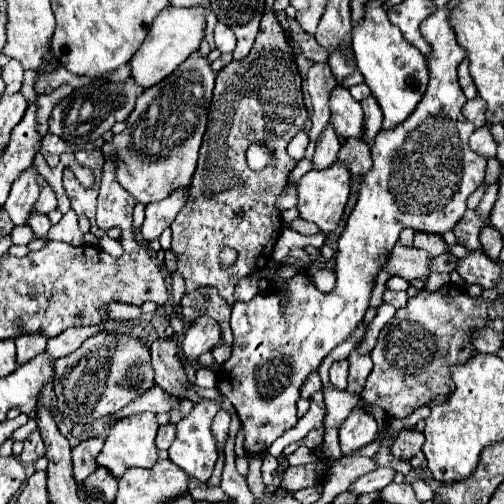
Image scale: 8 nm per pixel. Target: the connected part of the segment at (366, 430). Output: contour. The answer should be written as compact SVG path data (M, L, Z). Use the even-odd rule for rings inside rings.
M353 408L339 428L339 446L343 456L351 456L353 452L373 442L377 430L377 422L363 408Z

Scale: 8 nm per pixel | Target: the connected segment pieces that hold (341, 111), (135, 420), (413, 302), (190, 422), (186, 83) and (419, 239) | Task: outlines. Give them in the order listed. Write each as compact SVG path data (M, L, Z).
M335 86L329 96L331 124L341 138L359 138L363 134L361 104L349 94L347 88Z
M143 412L139 416L129 416L129 418L121 418L117 420L109 434L105 436L105 444L99 452L99 456L95 458L97 460L97 466L101 468L107 468L111 472L111 476L119 478L123 476L123 472L131 466L137 466L137 468L153 468L153 464L157 462L157 448L155 448L155 436L157 436L157 420L155 420L155 414L151 412Z
M449 282L437 292L421 290L409 298L407 306L397 310L393 320L381 330L377 346L371 352L373 370L361 398L381 406L393 418L405 418L435 396L451 394L455 386L449 368L465 364L475 354L471 330L483 328L487 320L487 304L483 298L465 294L461 286Z
M203 400L201 404L195 402L195 408L183 420L179 420L179 424L175 424L175 440L169 448L169 460L183 468L183 472L187 472L191 478L197 478L199 482L209 480L218 459L215 438L211 436L211 424L213 416L219 410L221 410L219 400Z
M193 52L169 78L161 80L159 84L147 88L139 100L135 110L129 114L125 120L127 128L121 134L115 134L111 142L103 144L103 156L111 158L117 156L119 174L117 182L141 204L151 204L151 202L161 202L167 198L171 192L187 188L191 184L191 176L197 166L197 156L201 148L201 138L207 126L207 112L213 96L213 84L215 84L215 74L211 70L211 64L207 62L205 56L199 52Z
M415 232L413 246L429 252L429 256L439 256L439 254L443 254L447 250L447 244L443 242L441 236L427 234L427 232Z

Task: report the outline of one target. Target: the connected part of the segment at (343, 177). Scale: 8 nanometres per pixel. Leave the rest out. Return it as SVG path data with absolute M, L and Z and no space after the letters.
M337 162L333 164L331 168L327 170L311 170L307 172L295 186L297 186L297 210L299 210L299 216L307 222L313 222L319 226L321 232L329 234L331 230L337 228L341 216L343 216L343 210L345 210L345 204L347 204L347 198L349 198L349 190L351 190L351 182L349 182L349 170L345 164Z

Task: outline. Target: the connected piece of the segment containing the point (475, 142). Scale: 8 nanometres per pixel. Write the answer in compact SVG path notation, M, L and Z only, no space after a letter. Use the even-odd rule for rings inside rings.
M487 126L477 128L477 130L471 134L469 144L471 144L471 150L473 150L473 152L477 152L479 156L483 156L483 158L487 158L487 160L497 156L497 146L495 146L493 136L491 136L491 132L489 132Z

